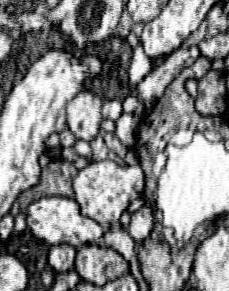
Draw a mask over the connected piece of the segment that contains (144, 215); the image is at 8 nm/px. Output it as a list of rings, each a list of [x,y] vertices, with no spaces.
[[[146,203],[140,211],[132,213],[132,221],[130,221],[130,227],[128,227],[128,233],[130,237],[136,241],[136,243],[142,243],[150,231],[152,231],[152,225],[154,225],[154,217],[152,217],[152,209],[150,205]]]

